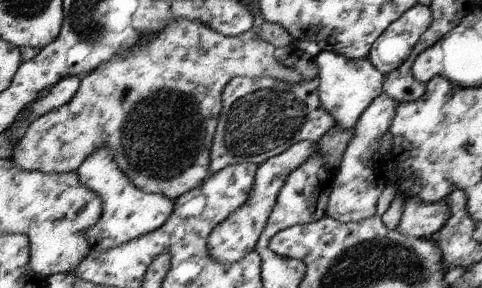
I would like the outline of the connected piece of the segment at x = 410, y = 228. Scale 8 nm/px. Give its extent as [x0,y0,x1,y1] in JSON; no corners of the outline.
[398,198,450,238]

